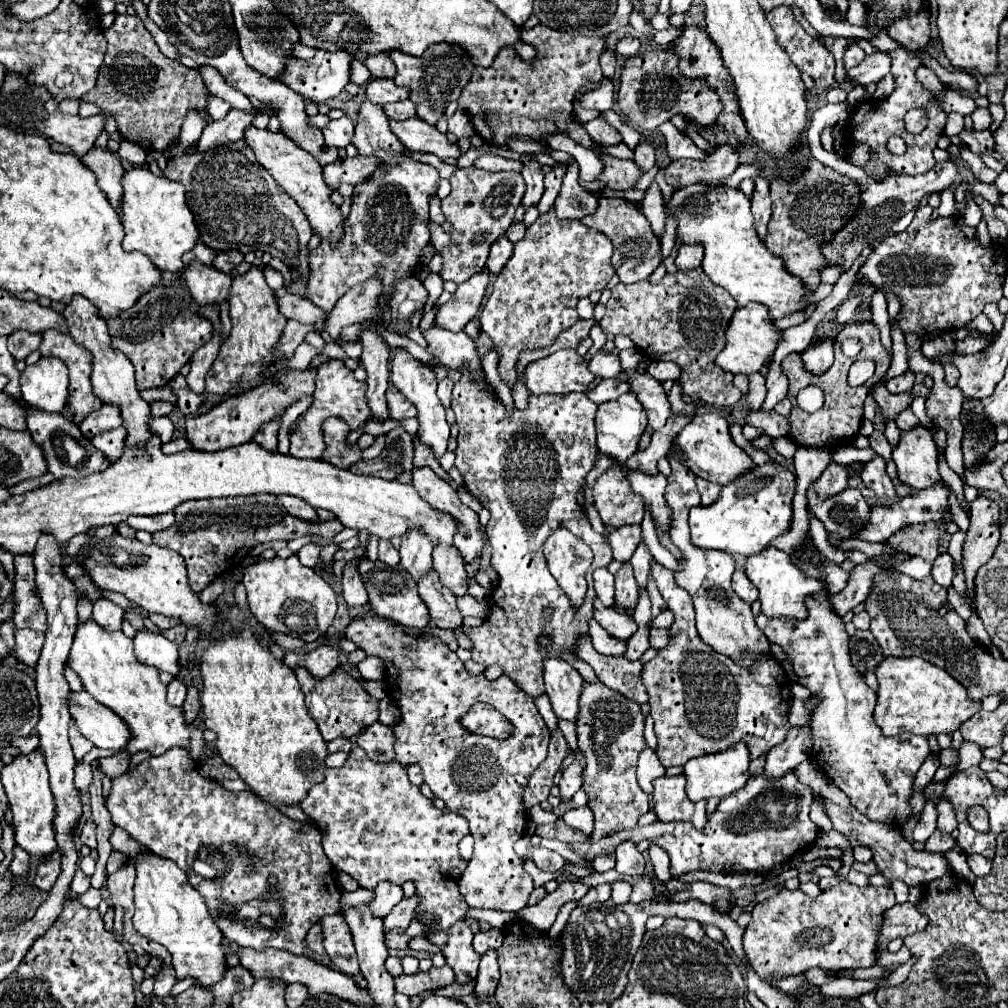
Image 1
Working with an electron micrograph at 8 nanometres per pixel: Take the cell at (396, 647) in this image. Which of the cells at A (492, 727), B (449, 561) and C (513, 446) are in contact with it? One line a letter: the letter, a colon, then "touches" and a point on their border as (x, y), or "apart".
A: touches (482, 734)
B: apart
C: touches (518, 686)

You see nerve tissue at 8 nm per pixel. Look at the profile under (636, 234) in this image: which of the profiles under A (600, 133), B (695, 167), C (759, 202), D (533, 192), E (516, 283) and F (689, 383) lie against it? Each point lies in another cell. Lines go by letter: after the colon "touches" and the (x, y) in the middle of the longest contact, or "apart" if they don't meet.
A: apart
B: apart
C: apart
D: apart
E: touches (608, 239)
F: touches (634, 282)

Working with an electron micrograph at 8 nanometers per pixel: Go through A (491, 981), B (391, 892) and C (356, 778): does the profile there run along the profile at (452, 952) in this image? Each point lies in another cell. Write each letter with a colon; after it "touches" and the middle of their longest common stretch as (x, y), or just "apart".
A: touches (478, 967)
B: apart
C: touches (445, 930)

